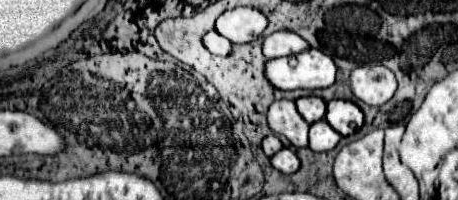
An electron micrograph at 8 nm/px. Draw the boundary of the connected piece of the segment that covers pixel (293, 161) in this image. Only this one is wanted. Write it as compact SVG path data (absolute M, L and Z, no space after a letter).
M283 148L275 156L271 156L271 164L283 174L293 174L299 170L299 158L289 148Z

